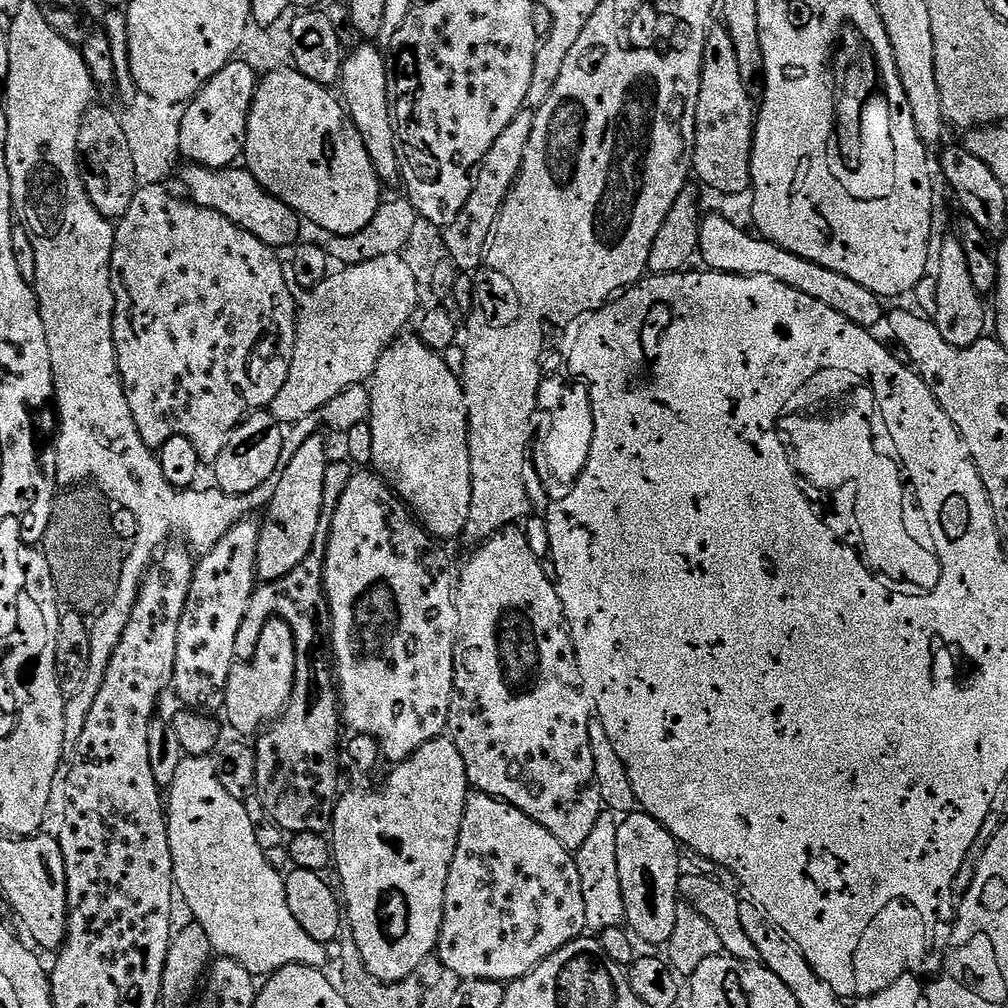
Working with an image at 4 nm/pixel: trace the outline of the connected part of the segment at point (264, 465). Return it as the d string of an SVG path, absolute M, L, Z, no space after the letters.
M257 410L241 420L239 426L229 434L222 454L218 454L214 462L215 487L228 496L245 496L258 490L258 486L262 486L270 477L277 475L285 459L285 435L285 429L275 420L271 411Z

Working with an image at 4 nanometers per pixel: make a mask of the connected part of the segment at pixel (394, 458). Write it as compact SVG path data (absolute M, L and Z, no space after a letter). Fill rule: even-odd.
M401 335L389 344L388 349L378 358L378 366L370 381L370 391L372 393L372 411L370 413L370 423L372 425L372 462L371 467L377 476L408 505L414 513L417 521L422 525L425 532L437 541L452 540L459 537L464 531L468 515L470 514L470 494L472 493L472 479L470 478L470 450L468 449L468 411L464 401L464 386L461 377L456 376L446 366L441 353L430 350L420 340L419 335Z

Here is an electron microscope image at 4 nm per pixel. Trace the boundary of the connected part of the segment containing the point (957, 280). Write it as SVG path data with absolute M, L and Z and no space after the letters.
M959 239L944 240L940 244L940 265L936 268L936 310L934 323L938 334L955 348L969 348L974 342L985 339L984 300L985 297L974 286L970 278L970 266L966 266L966 253L962 251Z

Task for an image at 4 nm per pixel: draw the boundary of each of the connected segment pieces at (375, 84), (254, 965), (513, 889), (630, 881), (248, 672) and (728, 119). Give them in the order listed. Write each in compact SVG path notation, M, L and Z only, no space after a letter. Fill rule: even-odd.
M372 42L361 43L361 48L356 48L347 53L344 57L344 65L340 67L340 79L338 81L339 95L347 111L348 119L354 122L358 134L362 134L362 142L366 146L366 154L370 154L370 162L376 171L381 185L388 186L401 179L400 163L396 153L396 143L394 142L394 126L392 125L392 111L388 105L388 62L383 51L380 52Z
M185 755L174 775L173 784L166 788L166 819L172 870L179 891L181 888L188 892L184 900L193 915L191 917L210 938L213 953L217 957L238 962L238 966L257 978L267 978L291 964L327 969L329 949L314 942L314 938L310 938L310 934L298 926L294 914L290 914L290 906L286 902L286 886L280 881L279 870L264 857L260 849L256 824L246 805L244 800L231 797L222 788L216 777L216 765L207 756Z
M475 790L469 791L466 810L464 811L464 817L462 818L462 826L460 827L460 833L458 834L458 846L456 847L456 853L454 854L454 862L450 866L450 874L448 875L448 881L446 882L446 902L444 903L444 913L442 914L442 930L440 931L438 942L436 943L438 959L440 963L444 965L445 973L452 975L453 972L453 974L456 975L456 978L459 978L460 980L498 980L501 982L511 982L518 978L522 978L526 974L530 974L530 970L534 970L546 958L550 958L550 954L562 950L562 946L566 946L570 942L581 939L581 937L585 935L587 928L586 898L582 898L582 878L578 878L578 866L576 865L575 855L573 855L569 849L564 848L562 842L558 842L558 838L554 838L554 834L550 834L550 830L538 826L538 822L534 822L526 814L522 814L522 810L510 806L505 800L496 800L492 796L488 796L485 792L477 792Z
M643 810L627 813L618 823L618 882L622 886L624 918L637 941L664 946L674 932L682 875L679 851L675 838Z
M273 618L262 630L260 644L254 662L235 663L226 686L223 715L228 715L232 728L241 737L248 738L251 732L259 733L272 724L284 711L291 698L296 670L295 637L287 622ZM268 700L280 700L280 704L268 704Z
M723 26L713 27L708 33L708 41L702 54L696 133L692 151L695 179L705 189L722 196L738 196L751 189L752 133L755 123L754 102L746 94L742 78L738 75L734 42L730 42L730 34Z

